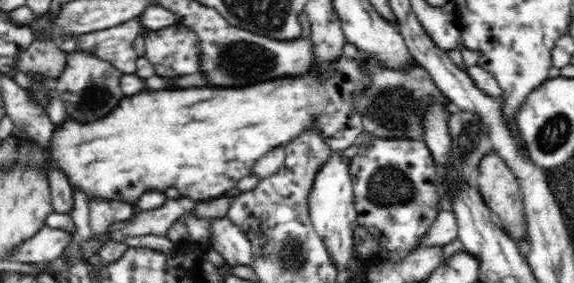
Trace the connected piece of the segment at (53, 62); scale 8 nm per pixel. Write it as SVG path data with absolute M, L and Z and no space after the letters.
M37 38L27 52L19 50L17 69L22 72L43 72L51 78L59 78L65 70L67 54L60 50L56 41L39 40Z

